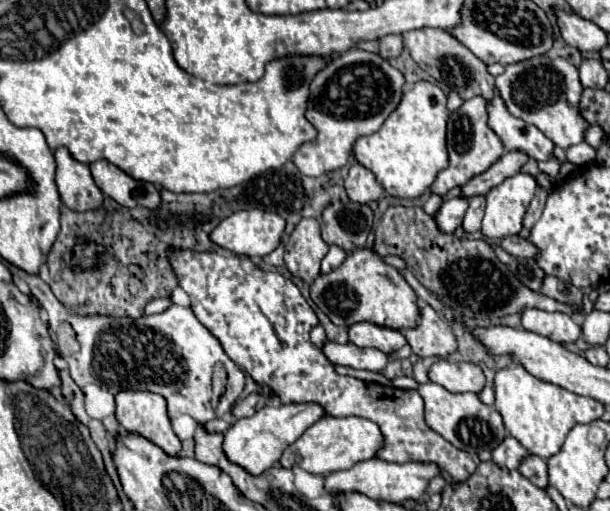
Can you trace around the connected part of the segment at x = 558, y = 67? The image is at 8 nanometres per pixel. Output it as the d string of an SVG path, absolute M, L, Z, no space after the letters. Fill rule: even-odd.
M536 56L530 60L522 60L506 66L504 74L496 76L496 88L500 90L506 108L522 118L524 122L536 126L544 132L554 144L560 148L568 148L572 144L580 144L588 130L588 120L580 116L580 96L584 86L580 84L578 68L564 58L550 60L548 56Z

